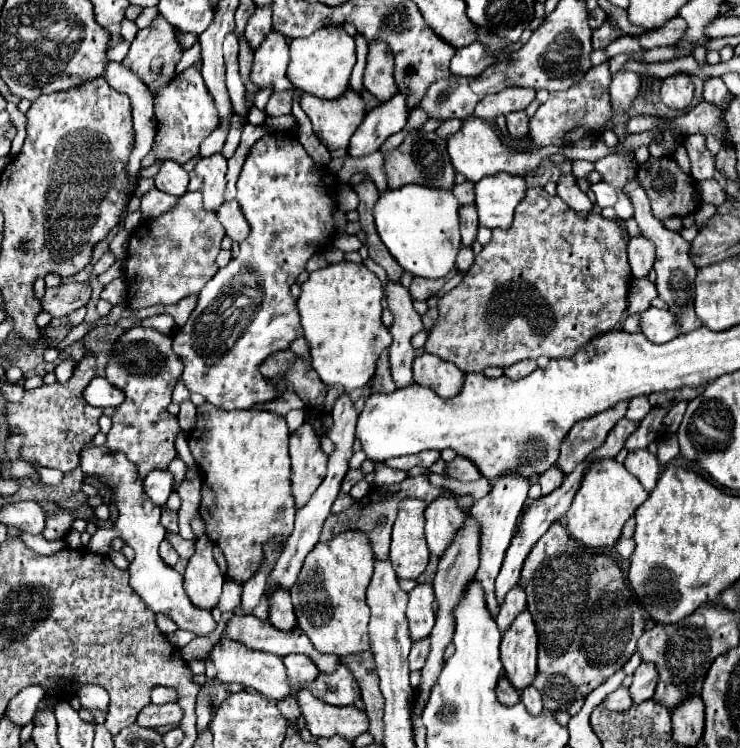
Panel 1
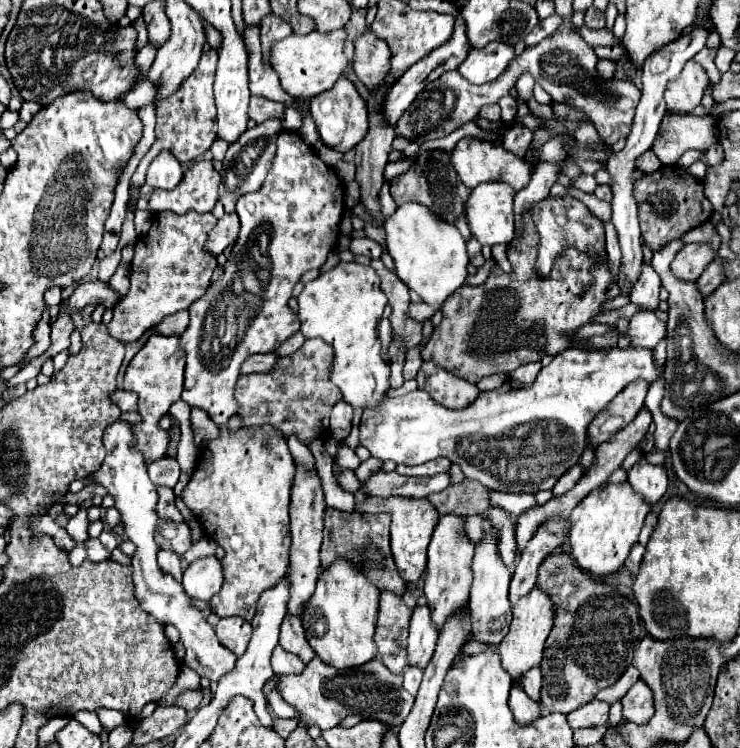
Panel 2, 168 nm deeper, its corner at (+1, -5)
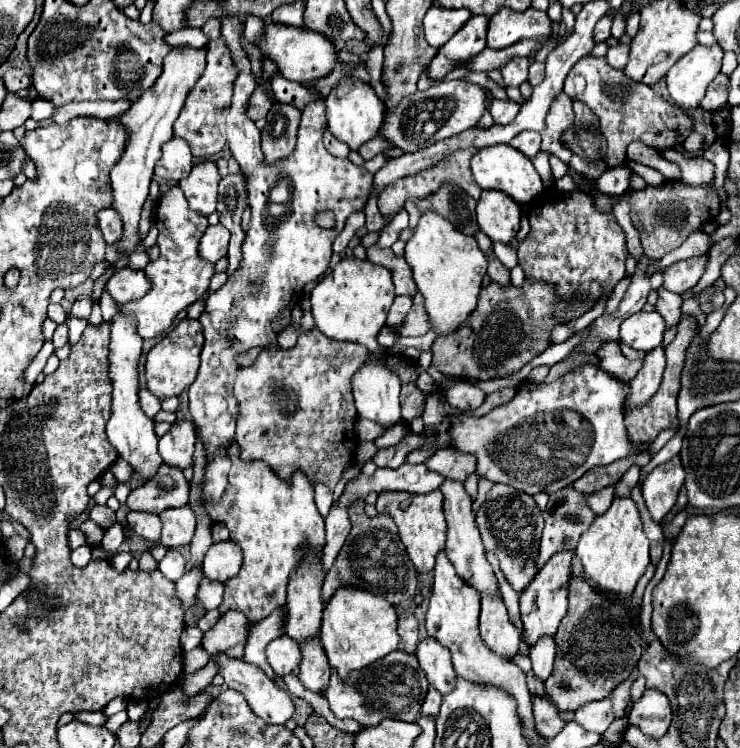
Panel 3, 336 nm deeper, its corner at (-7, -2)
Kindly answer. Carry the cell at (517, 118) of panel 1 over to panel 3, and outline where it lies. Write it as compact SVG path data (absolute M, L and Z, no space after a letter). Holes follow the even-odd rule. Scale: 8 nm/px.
M524 131L520 135L516 135L510 145L514 149L518 149L520 153L524 153L526 157L534 157L540 149L540 133L534 133L534 131Z

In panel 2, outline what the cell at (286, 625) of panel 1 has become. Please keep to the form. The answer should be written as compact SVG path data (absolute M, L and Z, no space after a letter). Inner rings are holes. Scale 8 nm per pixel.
M286 614L284 622L282 622L282 628L280 628L280 646L286 652L292 652L292 654L300 656L306 664L316 656L314 650L310 648L310 644L304 638L304 628L302 628L300 618L292 616L292 614Z

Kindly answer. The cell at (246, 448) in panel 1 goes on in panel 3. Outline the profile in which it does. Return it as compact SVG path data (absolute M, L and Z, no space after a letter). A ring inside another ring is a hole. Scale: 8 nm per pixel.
M238 445L228 449L232 469L228 475L228 489L212 507L210 519L224 521L230 539L244 551L244 563L230 581L224 583L224 601L220 611L240 611L248 621L262 621L274 609L286 603L286 587L290 573L302 563L310 551L320 553L326 545L324 519L314 505L314 489L304 473L294 473L292 483L280 479L262 461L242 461Z

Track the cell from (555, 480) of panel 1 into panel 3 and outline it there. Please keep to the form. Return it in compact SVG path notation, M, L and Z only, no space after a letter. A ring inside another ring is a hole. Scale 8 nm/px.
M642 451L642 453L636 453L636 455L630 455L630 457L624 457L622 461L614 461L606 467L596 467L596 469L590 469L590 473L582 475L574 487L586 495L592 495L604 487L610 487L610 485L616 485L622 475L632 467L632 465L638 465L638 467L644 467L648 465L650 461L650 453L648 451Z

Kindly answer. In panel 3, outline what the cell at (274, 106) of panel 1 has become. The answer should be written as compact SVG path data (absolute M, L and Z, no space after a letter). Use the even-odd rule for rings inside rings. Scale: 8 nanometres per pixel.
M258 87L258 89L252 93L252 97L248 99L248 117L250 117L252 121L258 121L258 119L266 117L266 113L268 113L270 107L272 107L272 103L274 103L274 101L270 101L270 99L266 97L266 91L264 91L262 87Z

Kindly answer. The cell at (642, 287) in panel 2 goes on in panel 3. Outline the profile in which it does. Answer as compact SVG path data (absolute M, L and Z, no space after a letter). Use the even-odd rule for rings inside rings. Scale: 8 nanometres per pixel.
M664 287L658 289L658 295L660 295L660 299L658 299L658 303L656 303L656 311L664 317L666 329L670 329L670 327L678 325L678 321L680 321L680 315L682 315L682 311L680 311L680 307L682 307L682 297L676 295L676 293L666 291Z

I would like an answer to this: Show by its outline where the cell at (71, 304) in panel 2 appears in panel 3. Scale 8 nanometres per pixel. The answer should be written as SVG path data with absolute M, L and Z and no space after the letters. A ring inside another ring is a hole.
M130 267L116 271L108 281L108 291L118 305L144 297L150 291L150 287L152 285L146 273L130 269Z

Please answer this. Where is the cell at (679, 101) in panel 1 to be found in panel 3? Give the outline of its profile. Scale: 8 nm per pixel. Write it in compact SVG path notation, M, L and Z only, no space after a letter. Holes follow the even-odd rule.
M696 45L672 65L666 75L666 85L676 105L684 109L700 105L710 81L720 73L722 55L724 51L720 45Z

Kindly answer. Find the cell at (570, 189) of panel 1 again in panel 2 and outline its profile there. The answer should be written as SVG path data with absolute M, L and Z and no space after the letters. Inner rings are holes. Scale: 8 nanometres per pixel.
M548 196L546 200L542 200L542 210L544 212L536 212L534 214L534 224L538 228L540 234L540 254L538 254L538 274L546 276L552 268L554 258L566 248L566 246L574 246L590 256L596 256L600 260L604 260L606 250L604 250L604 226L602 222L588 210L586 204L582 204L580 200L572 198L572 196L564 196L564 198L552 198Z

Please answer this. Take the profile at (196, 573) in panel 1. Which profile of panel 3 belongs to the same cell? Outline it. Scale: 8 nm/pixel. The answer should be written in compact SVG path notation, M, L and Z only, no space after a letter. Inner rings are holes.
M228 539L228 541L214 543L208 549L202 569L206 577L224 583L238 573L240 565L242 565L242 549L234 541Z

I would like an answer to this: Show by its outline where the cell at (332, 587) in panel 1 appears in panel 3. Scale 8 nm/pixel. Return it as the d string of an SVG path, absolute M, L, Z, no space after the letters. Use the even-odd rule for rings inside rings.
M352 587L338 589L336 595L324 607L320 629L320 643L330 659L330 667L340 677L348 677L350 671L364 669L366 665L396 651L400 645L396 625L398 625L396 609L384 597Z

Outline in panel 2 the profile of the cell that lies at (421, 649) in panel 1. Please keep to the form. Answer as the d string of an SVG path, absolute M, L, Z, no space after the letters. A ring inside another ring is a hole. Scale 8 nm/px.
M406 666L402 686L404 686L412 696L416 696L416 690L418 690L418 686L420 686L420 680L422 680L422 670L412 668L412 666Z

